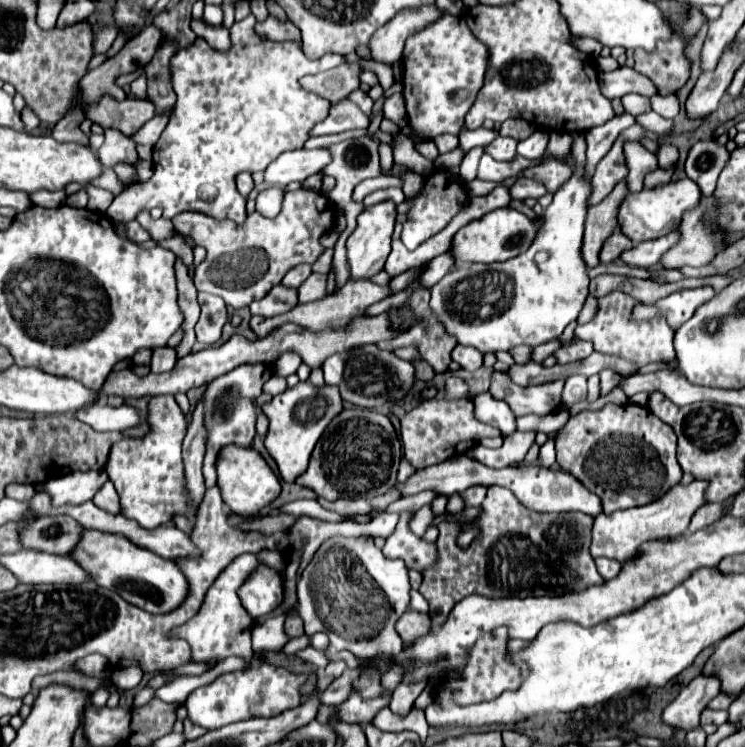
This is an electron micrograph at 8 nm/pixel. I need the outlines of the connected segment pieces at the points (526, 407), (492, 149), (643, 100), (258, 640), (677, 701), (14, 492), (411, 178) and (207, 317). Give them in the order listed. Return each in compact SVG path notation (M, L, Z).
M493 373L491 377L491 395L497 399L503 399L515 415L547 415L561 405L561 391L563 391L563 379L551 381L547 385L531 385L531 387L519 387L511 383L501 373Z
M497 137L493 143L485 147L485 153L489 153L493 159L501 161L513 161L517 157L517 139L511 137Z
M629 93L629 95L625 95L621 101L623 101L625 111L631 113L631 115L639 115L639 113L651 111L651 105L649 105L649 99L647 99L647 97L641 97L641 95Z
M277 615L267 619L261 625L255 625L253 629L253 651L281 651L283 645L289 641L289 637L283 631L285 615Z
M695 677L681 693L665 707L661 713L661 721L671 727L683 727L687 731L699 727L699 715L707 707L711 699L719 695L717 677Z
M9 485L7 487L7 497L11 497L11 499L21 499L21 501L29 501L29 497L31 495L35 495L35 489L29 485Z
M405 171L405 173L399 173L399 179L401 179L401 187L403 187L403 193L405 197L409 197L411 193L415 195L417 189L421 189L423 185L423 175L415 173L415 171Z
M199 293L199 305L201 305L201 317L195 325L197 339L201 343L213 343L221 337L221 329L229 319L227 305L221 297L211 293Z

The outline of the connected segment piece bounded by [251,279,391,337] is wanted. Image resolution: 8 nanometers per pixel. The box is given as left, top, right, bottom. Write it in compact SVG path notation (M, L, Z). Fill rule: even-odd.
M347 281L343 287L339 287L337 291L333 291L331 295L319 299L319 301L313 301L313 303L305 303L305 305L295 305L291 311L283 313L283 315L275 315L275 317L253 317L251 319L251 327L253 331L257 333L257 337L265 337L269 335L275 327L281 327L283 323L295 323L295 325L301 325L305 329L311 329L311 331L319 331L319 329L325 329L327 325L329 327L339 327L339 325L345 325L349 323L353 317L361 317L367 313L367 309L379 301L383 301L385 297L391 295L391 287L389 283L387 285L377 285L373 281Z

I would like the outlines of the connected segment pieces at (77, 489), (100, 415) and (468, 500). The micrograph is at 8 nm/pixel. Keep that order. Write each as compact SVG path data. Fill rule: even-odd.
M75 471L61 477L55 477L45 483L45 493L51 497L51 505L63 507L63 505L79 505L89 499L101 489L101 485L107 481L105 471Z
M97 403L87 409L81 409L75 417L79 421L91 425L97 431L127 431L127 429L137 427L145 421L141 417L139 409L133 405L111 407L107 403Z
M475 485L475 487L467 489L467 491L463 493L465 507L477 507L477 505L485 499L485 493L487 493L487 487L485 487L485 485Z

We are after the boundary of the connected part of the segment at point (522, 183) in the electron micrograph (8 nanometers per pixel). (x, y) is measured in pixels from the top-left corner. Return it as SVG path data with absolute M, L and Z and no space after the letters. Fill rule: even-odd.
M519 177L517 183L511 187L511 197L513 199L527 199L527 197L533 197L533 199L539 199L543 195L547 195L549 191L539 183L539 181L533 181L533 179L527 179L527 177Z

